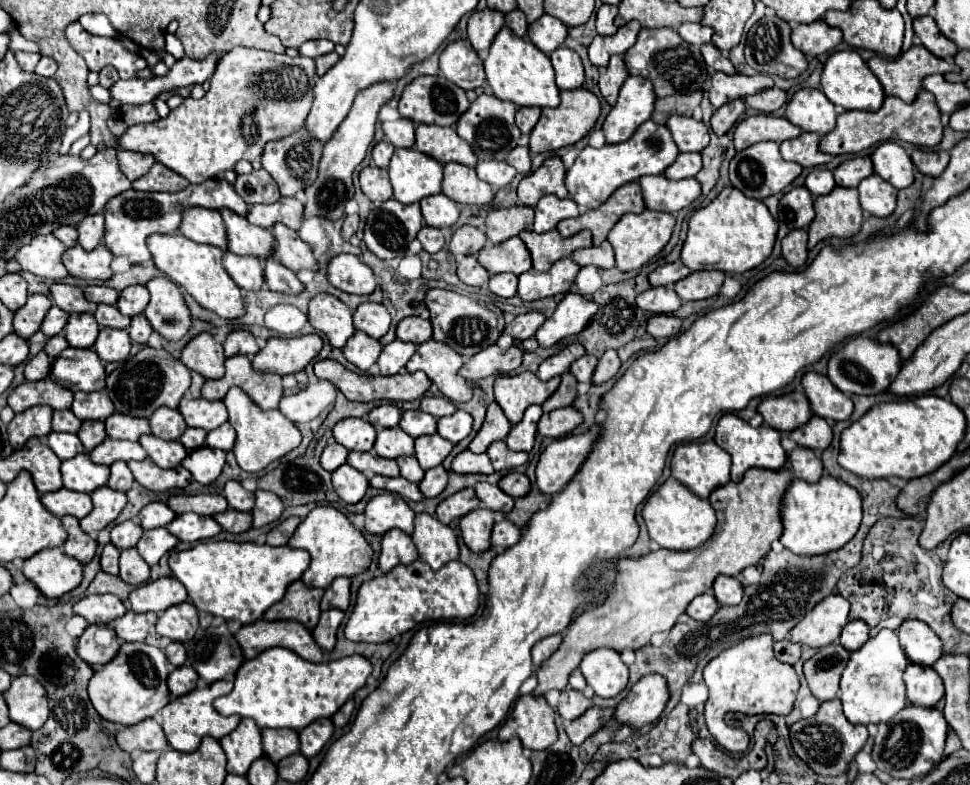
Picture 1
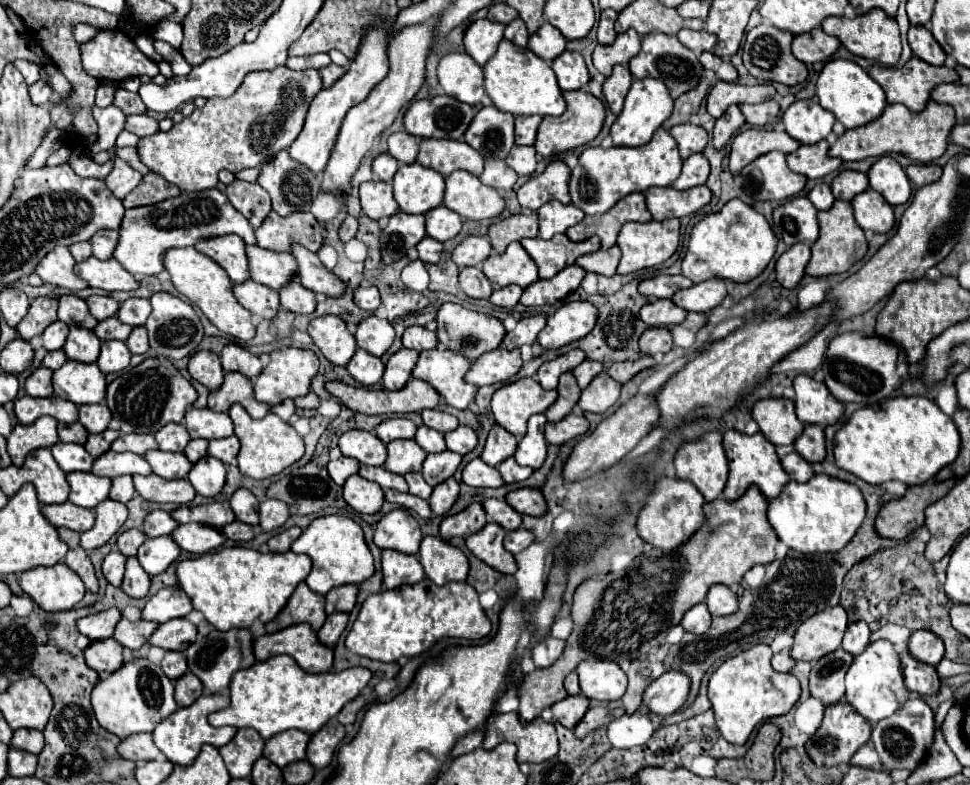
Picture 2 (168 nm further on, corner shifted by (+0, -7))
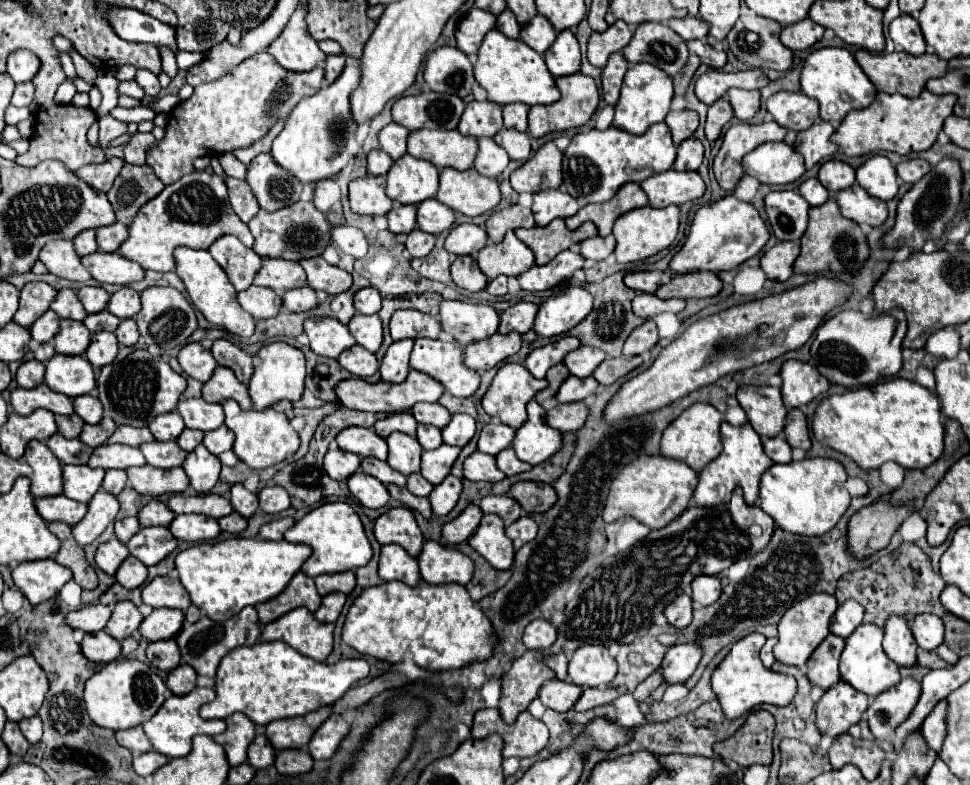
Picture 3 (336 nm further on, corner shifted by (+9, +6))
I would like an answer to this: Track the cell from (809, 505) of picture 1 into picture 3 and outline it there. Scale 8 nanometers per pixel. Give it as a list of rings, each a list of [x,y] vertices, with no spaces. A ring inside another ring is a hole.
[[[805,458],[801,462],[773,464],[761,476],[761,490],[757,504],[775,520],[775,524],[791,534],[823,536],[837,524],[849,508],[851,496],[845,488],[847,472],[831,458]]]

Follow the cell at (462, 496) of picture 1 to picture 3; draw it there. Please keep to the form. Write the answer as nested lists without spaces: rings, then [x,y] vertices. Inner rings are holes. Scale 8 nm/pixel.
[[[467,504],[467,508],[455,520],[443,524],[443,528],[441,528],[443,540],[447,544],[465,542],[475,532],[481,516],[483,516],[483,512],[481,512],[481,508],[477,504]]]

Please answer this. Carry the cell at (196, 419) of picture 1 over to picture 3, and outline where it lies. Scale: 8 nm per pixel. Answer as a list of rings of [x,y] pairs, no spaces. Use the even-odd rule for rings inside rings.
[[[181,398],[177,412],[183,416],[187,428],[211,432],[223,424],[221,404],[211,404],[203,398]]]

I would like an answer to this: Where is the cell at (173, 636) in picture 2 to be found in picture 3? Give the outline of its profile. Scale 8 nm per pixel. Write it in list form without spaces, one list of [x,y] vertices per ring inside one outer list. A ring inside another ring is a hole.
[[[157,608],[153,610],[139,626],[139,634],[145,640],[157,642],[157,640],[165,640],[165,638],[173,638],[179,634],[181,626],[183,626],[183,612],[181,610],[173,610],[173,608]]]

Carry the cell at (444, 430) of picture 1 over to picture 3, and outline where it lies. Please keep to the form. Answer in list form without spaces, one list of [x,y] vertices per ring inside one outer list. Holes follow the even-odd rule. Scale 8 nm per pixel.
[[[453,414],[451,422],[443,432],[443,442],[451,446],[465,446],[475,434],[475,420],[467,414]]]

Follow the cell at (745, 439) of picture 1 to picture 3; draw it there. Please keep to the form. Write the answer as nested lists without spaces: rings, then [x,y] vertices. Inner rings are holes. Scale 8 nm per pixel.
[[[723,422],[721,424],[721,444],[723,444],[721,454],[699,474],[699,484],[695,488],[693,502],[697,506],[723,504],[723,502],[727,502],[731,498],[731,492],[739,484],[743,488],[745,502],[755,504],[755,500],[757,500],[757,484],[761,482],[759,480],[761,472],[765,472],[765,468],[769,468],[769,464],[773,464],[769,460],[769,456],[763,452],[763,444],[761,444],[759,434],[749,424],[733,426],[729,422]]]

